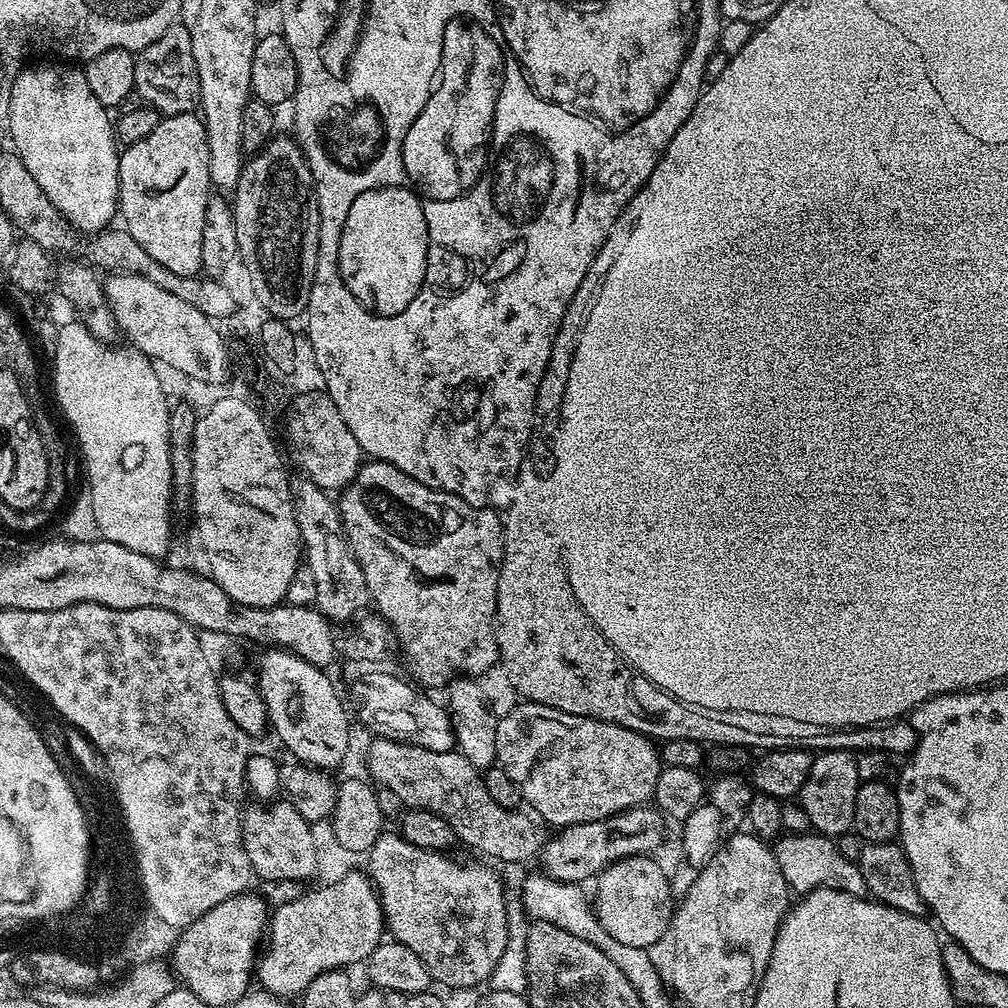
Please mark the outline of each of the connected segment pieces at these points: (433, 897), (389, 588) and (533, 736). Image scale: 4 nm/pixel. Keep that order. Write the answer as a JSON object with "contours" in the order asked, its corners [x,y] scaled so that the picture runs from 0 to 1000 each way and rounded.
{"contours":[[[[382,823],[371,835],[371,839],[365,842],[363,852],[365,852],[364,868],[367,870],[369,878],[373,880],[373,886],[377,889],[377,898],[381,904],[381,916],[384,924],[389,925],[388,932],[394,937],[403,938],[407,942],[411,942],[411,946],[415,946],[415,950],[419,950],[419,954],[423,958],[425,965],[429,967],[430,973],[434,977],[441,976],[444,980],[468,980],[471,976],[476,976],[485,971],[490,962],[490,958],[494,958],[494,950],[498,950],[498,946],[502,942],[506,932],[504,926],[504,897],[500,894],[500,877],[496,874],[496,869],[483,856],[472,857],[469,861],[429,861],[435,853],[434,846],[427,841],[416,841],[411,839],[400,829],[392,824]]],[[[371,455],[358,459],[355,470],[336,489],[335,503],[345,541],[349,543],[351,554],[356,558],[359,569],[363,573],[368,598],[371,600],[372,606],[384,615],[389,624],[392,638],[395,643],[397,639],[398,645],[401,646],[401,659],[405,662],[406,667],[404,670],[414,680],[425,685],[437,682],[439,684],[457,669],[461,672],[475,673],[484,662],[493,659],[496,654],[496,642],[492,636],[492,598],[494,597],[495,565],[500,548],[500,517],[495,507],[466,502],[450,490],[423,482],[419,478],[407,474],[407,470],[399,470],[399,466],[395,466],[395,462]]],[[[516,696],[506,707],[495,711],[493,716],[493,748],[491,757],[512,777],[519,797],[521,799],[524,797],[525,800],[529,802],[527,805],[531,807],[541,818],[543,818],[542,816],[552,817],[551,820],[553,822],[561,821],[564,817],[593,815],[597,813],[605,813],[606,810],[612,809],[614,806],[619,806],[625,802],[630,802],[638,799],[640,796],[646,795],[647,785],[653,776],[653,768],[657,761],[655,743],[644,731],[633,728],[629,724],[621,724],[621,720],[613,720],[612,718],[597,716],[596,714],[581,712],[580,710],[562,708],[553,702],[527,696]]]]}

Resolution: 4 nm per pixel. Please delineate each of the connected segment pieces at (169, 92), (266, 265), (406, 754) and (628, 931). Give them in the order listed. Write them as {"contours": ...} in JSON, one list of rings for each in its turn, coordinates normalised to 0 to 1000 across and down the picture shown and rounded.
{"contours":[[[[171,24],[161,38],[150,43],[135,56],[133,79],[133,88],[140,93],[142,100],[160,114],[191,111],[197,106],[199,82],[196,81],[188,34],[182,24]]],[[[271,134],[243,162],[228,201],[236,232],[236,254],[242,257],[255,300],[267,314],[290,319],[293,313],[301,314],[306,305],[315,260],[317,209],[302,150],[289,134],[278,134]]],[[[373,732],[370,735],[365,742],[364,769],[376,781],[391,784],[403,800],[422,802],[438,810],[452,824],[452,832],[457,838],[465,837],[466,840],[473,841],[478,848],[485,849],[480,850],[485,854],[497,853],[500,857],[516,857],[527,849],[532,851],[537,848],[542,834],[541,827],[536,826],[537,818],[527,809],[524,811],[515,803],[494,800],[494,796],[486,792],[486,784],[482,784],[477,763],[468,760],[456,745],[432,746],[414,738],[402,738],[399,734],[384,732]]],[[[634,848],[619,850],[609,854],[598,865],[590,870],[591,893],[589,889],[589,904],[591,913],[609,931],[609,935],[617,935],[617,938],[629,938],[630,940],[646,941],[655,932],[662,930],[667,916],[669,904],[669,882],[665,876],[665,869],[659,866],[659,861],[653,854],[647,853],[646,848]]]]}

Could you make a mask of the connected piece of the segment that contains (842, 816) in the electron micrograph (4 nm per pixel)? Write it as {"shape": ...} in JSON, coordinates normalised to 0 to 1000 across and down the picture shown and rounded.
{"shape":[[[818,744],[811,747],[804,769],[794,785],[793,795],[804,811],[807,822],[816,829],[826,831],[844,824],[847,812],[847,795],[855,775],[851,772],[848,749],[841,744]]]}

